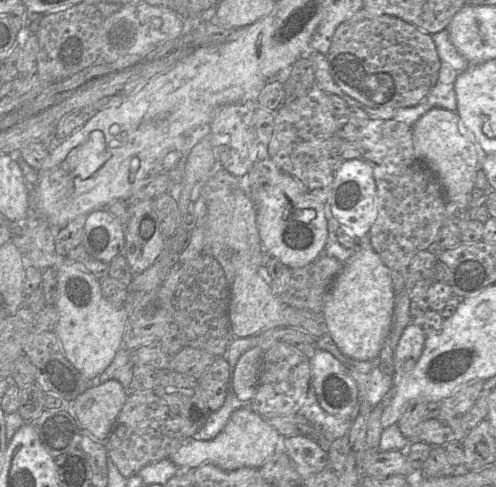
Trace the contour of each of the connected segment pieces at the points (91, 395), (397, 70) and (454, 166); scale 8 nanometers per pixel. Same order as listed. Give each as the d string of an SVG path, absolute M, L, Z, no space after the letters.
M110 380L91 386L71 402L70 415L81 430L94 439L105 442L122 410L129 391L119 382Z
M360 9L336 30L327 54L335 82L348 95L372 108L412 107L436 85L441 61L431 34L391 15L374 15Z
M441 108L430 110L413 125L413 137L417 158L436 177L446 201L468 196L473 191L477 172L480 169L479 156L474 144L468 138L467 128L456 112Z

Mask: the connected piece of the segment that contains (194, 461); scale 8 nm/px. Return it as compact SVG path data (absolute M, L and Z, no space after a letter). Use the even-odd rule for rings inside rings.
M241 406L230 417L222 432L214 439L204 441L198 437L198 432L194 437L182 444L169 458L176 466L188 466L196 469L202 464L212 463L224 470L236 470L242 467L260 468L275 451L285 451L284 437L272 427L266 419L248 406Z

